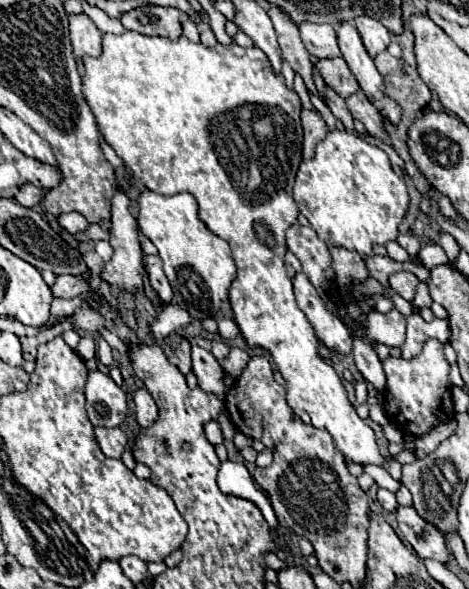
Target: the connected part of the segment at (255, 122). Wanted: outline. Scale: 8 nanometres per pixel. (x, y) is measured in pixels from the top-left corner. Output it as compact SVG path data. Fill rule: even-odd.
M126 30L120 36L102 34L102 54L98 58L84 56L82 64L82 94L96 116L98 132L124 160L134 180L162 196L190 192L198 200L198 218L210 232L228 242L238 266L238 276L230 288L230 304L236 324L250 348L258 346L270 352L286 380L288 404L306 424L324 424L336 448L348 460L382 466L400 481L402 465L380 454L372 428L356 414L340 376L320 358L314 328L298 308L292 282L286 276L284 234L298 216L292 186L302 160L302 104L298 94L288 90L284 78L272 72L270 62L260 48L242 48L238 44L216 44L214 48L206 48L184 36L172 42L132 30Z

